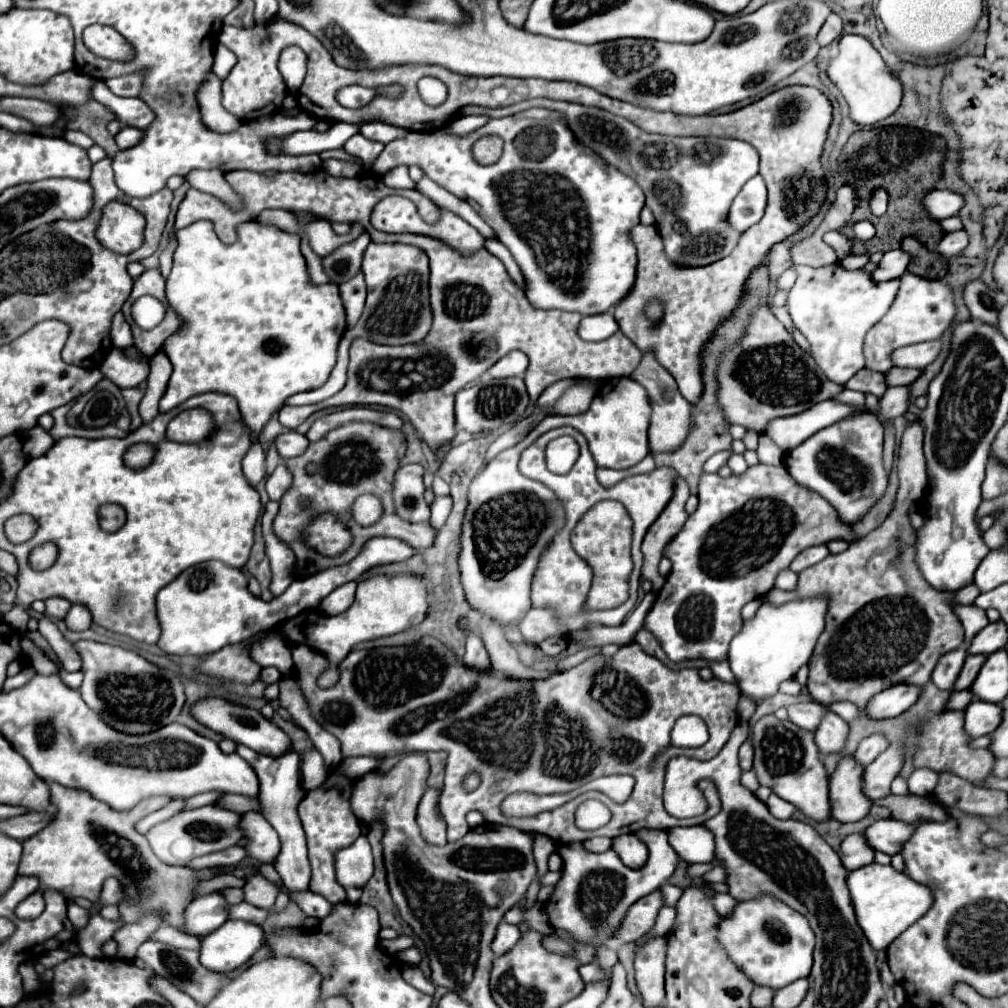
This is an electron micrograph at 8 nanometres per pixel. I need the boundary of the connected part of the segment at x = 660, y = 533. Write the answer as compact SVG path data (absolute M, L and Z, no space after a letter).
M678 478L674 498L670 500L670 504L664 508L664 512L658 516L658 520L650 526L650 530L644 536L642 578L652 582L652 592L658 592L664 584L664 576L660 576L660 572L658 572L658 562L662 558L662 548L666 546L666 542L680 530L680 526L688 518L688 514L684 510L688 496L690 496L690 490L688 490L686 482L682 478Z

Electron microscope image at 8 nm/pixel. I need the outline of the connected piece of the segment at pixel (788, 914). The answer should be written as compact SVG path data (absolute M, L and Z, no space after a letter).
M772 894L736 902L732 914L722 916L718 922L716 940L722 944L728 958L756 984L780 990L794 980L806 978L812 968L814 932L802 914L786 906Z

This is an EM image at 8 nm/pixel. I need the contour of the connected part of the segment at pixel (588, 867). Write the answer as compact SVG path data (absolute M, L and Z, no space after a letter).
M644 828L635 834L647 845L649 851L648 862L638 870L630 870L628 866L624 866L612 848L602 854L592 854L578 842L558 846L558 854L562 854L564 860L562 878L556 884L556 892L546 904L550 924L556 930L574 934L578 942L596 946L608 944L630 904L668 882L680 860L674 848L668 844L668 832Z

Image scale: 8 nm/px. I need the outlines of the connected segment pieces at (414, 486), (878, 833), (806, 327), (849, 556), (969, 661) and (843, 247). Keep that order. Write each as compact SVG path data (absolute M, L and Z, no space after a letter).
M420 464L400 466L394 476L394 508L396 514L412 524L428 520L428 504L424 500L424 468Z
M890 818L878 820L864 832L864 838L872 850L894 856L900 852L902 844L910 836L910 832L914 832L916 824L918 822L908 824L908 822L898 822L898 820L890 820Z
M840 264L826 268L792 266L798 278L788 292L788 310L794 326L810 342L810 354L822 368L822 372L836 384L848 382L858 370L864 368L862 342L870 326L886 314L894 294L898 292L898 280L874 284L870 274L862 270L844 270Z
M916 420L906 428L898 452L900 488L896 494L896 508L876 530L872 530L860 542L850 544L846 552L828 554L822 562L802 570L798 574L798 586L794 590L786 592L780 588L772 588L766 594L766 600L776 606L780 606L782 602L790 602L794 598L828 594L830 610L826 614L826 628L820 634L814 654L808 662L810 666L808 692L824 706L830 706L832 702L838 700L850 700L858 706L860 714L864 714L866 702L884 688L890 688L894 684L924 686L930 680L936 660L948 650L954 650L964 642L964 628L960 620L954 616L950 606L952 592L934 590L930 584L924 582L920 570L914 566L914 528L908 522L908 510L918 498L922 498L928 484L922 440L924 440L924 428Z
M966 656L966 662L964 662L964 666L962 666L962 670L960 670L958 678L956 678L956 682L954 682L952 692L968 690L968 688L970 688L970 684L974 682L974 678L976 678L978 670L982 668L984 660L986 660L986 656Z
M831 231L823 237L825 242L830 242L830 246L838 251L838 259L841 261L852 252L853 242L837 231Z

